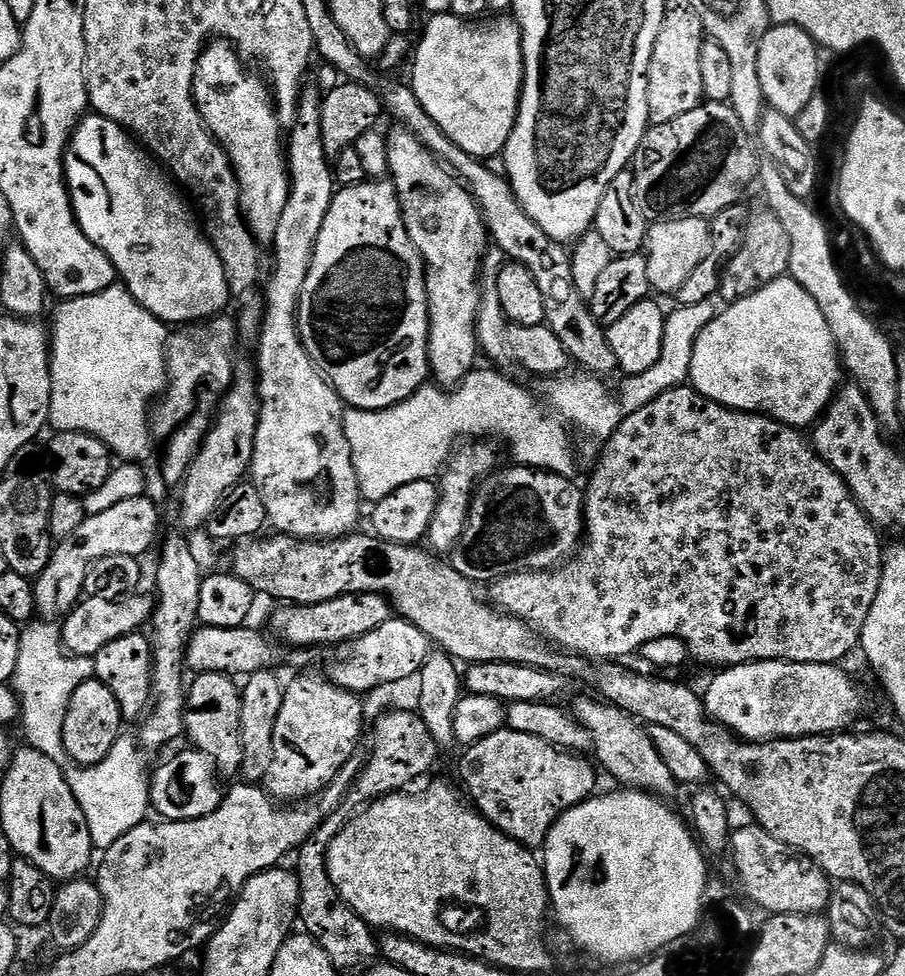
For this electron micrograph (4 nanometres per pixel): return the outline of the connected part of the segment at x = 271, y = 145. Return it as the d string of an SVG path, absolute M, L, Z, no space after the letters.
M216 38L200 53L194 74L192 93L204 125L212 132L213 138L224 147L232 167L236 169L236 181L240 187L240 210L244 221L252 231L252 237L261 245L271 245L274 234L278 234L278 218L288 197L288 174L286 171L286 152L282 147L282 125L276 115L276 105L270 95L270 88L263 79L247 72L245 61L231 44Z

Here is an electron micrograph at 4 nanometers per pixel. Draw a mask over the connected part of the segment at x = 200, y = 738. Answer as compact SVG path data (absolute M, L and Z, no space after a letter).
M201 672L195 677L196 681L191 681L190 687L186 692L186 711L184 713L184 730L187 739L192 739L191 747L195 751L200 752L205 758L210 761L211 764L216 768L217 773L221 777L227 778L227 776L234 776L236 778L240 776L240 767L242 766L242 746L240 745L240 719L242 718L242 706L240 705L240 693L241 689L238 687L237 681L231 676L223 676L222 674L214 674L213 672Z

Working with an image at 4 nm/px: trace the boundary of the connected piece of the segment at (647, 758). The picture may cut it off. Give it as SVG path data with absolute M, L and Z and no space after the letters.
M584 696L570 704L572 715L588 731L592 739L591 751L596 752L595 763L601 769L604 767L620 783L617 785L625 789L650 792L653 796L661 798L672 798L668 796L678 791L676 779L674 774L670 774L666 762L662 762L662 754L654 750L654 742L650 738L648 728L629 712L623 712L603 699L595 699Z

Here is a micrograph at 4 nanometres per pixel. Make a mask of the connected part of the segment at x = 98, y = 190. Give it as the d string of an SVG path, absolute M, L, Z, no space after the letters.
M85 115L76 125L63 161L68 194L82 234L103 250L116 268L123 287L147 312L164 321L165 325L183 326L211 320L227 309L224 307L230 301L230 293L222 258L218 258L189 201L181 195L177 185L137 147L125 129L104 116Z

